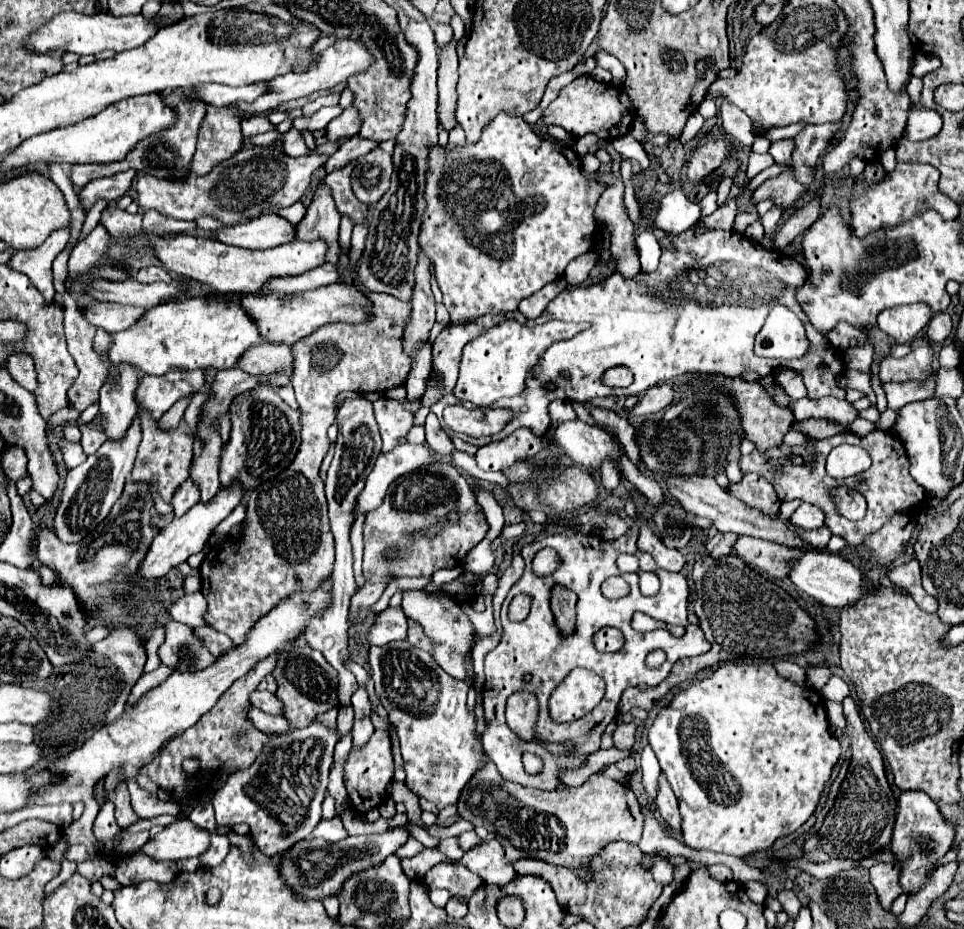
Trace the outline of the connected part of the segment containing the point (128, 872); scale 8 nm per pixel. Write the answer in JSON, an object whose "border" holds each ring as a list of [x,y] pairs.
{"border":[[[145,854],[136,855],[130,860],[118,860],[114,878],[120,884],[138,884],[142,880],[156,880],[168,884],[178,876],[178,868],[173,861],[155,861]]]}

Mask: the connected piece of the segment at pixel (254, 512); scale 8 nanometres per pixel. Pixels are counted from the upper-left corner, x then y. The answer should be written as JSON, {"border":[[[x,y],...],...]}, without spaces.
{"border":[[[366,292],[374,304],[374,314],[364,324],[328,324],[312,332],[310,336],[298,340],[294,350],[294,372],[292,386],[296,390],[298,410],[300,410],[300,434],[302,444],[298,448],[296,458],[290,462],[286,470],[282,470],[276,478],[250,488],[246,502],[246,518],[242,522],[244,530],[240,536],[228,536],[214,544],[202,566],[202,594],[208,602],[206,622],[232,638],[232,642],[244,642],[250,626],[264,614],[270,612],[282,598],[288,598],[294,592],[314,590],[326,574],[332,572],[334,566],[334,538],[330,534],[330,520],[326,518],[326,494],[324,482],[320,480],[320,464],[330,448],[330,440],[326,430],[336,420],[336,398],[340,392],[384,392],[394,386],[402,386],[410,372],[410,358],[402,350],[402,330],[406,320],[410,318],[410,302],[402,302],[388,294]]]}

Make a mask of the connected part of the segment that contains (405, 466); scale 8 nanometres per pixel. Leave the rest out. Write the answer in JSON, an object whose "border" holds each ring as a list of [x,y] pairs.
{"border":[[[402,444],[390,454],[380,454],[372,472],[366,478],[362,494],[358,494],[358,506],[354,508],[354,518],[366,516],[370,510],[378,508],[384,500],[388,486],[402,474],[430,466],[436,462],[436,454],[426,444]]]}

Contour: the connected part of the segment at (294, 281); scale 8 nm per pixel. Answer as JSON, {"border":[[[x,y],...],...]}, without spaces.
{"border":[[[322,264],[310,270],[308,274],[290,276],[290,278],[272,278],[266,284],[266,288],[286,292],[286,294],[296,294],[296,292],[306,292],[306,290],[316,290],[318,286],[340,282],[342,276],[344,276],[344,268],[340,264]]]}

